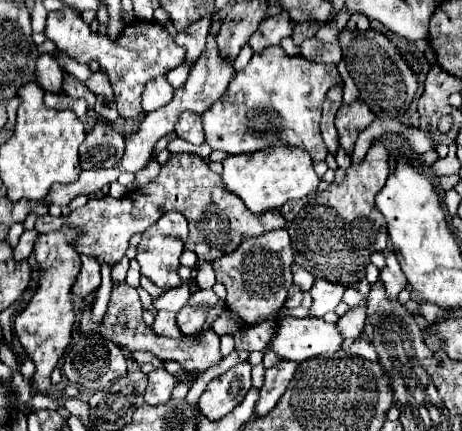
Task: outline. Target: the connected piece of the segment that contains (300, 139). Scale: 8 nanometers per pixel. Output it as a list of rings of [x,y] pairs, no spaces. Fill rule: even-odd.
[[[274,46],[262,54],[254,54],[250,64],[232,76],[232,82],[222,96],[222,100],[216,102],[204,116],[204,132],[206,132],[206,142],[214,150],[222,150],[226,154],[250,154],[258,150],[270,148],[274,144],[274,138],[284,138],[288,146],[308,150],[312,156],[312,162],[322,162],[328,154],[322,136],[320,136],[320,114],[322,114],[322,104],[330,88],[342,86],[342,76],[338,74],[336,64],[318,64],[310,62],[302,56],[288,56],[280,46]]]

